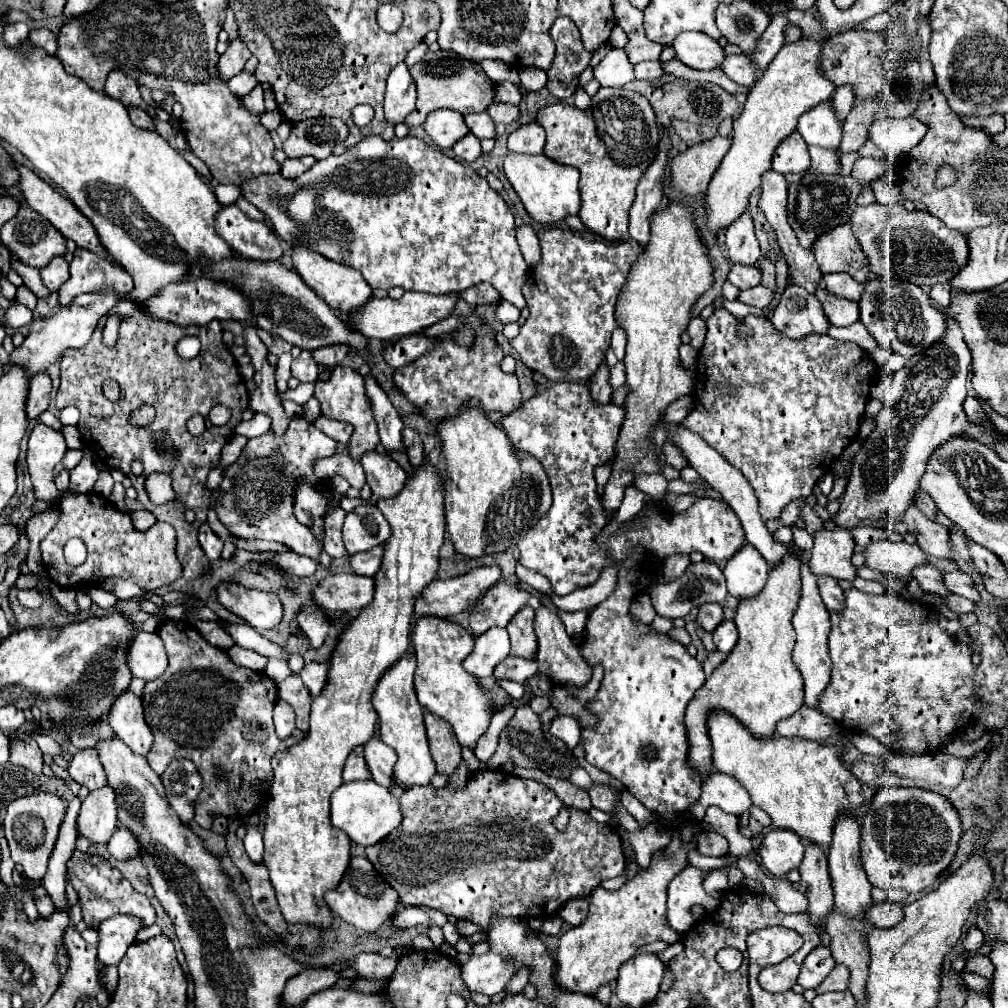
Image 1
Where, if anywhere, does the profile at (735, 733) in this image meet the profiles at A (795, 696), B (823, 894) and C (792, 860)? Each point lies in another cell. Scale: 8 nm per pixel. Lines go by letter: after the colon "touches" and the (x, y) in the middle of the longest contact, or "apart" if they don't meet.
A: touches (738, 720)
B: touches (818, 844)
C: touches (792, 830)

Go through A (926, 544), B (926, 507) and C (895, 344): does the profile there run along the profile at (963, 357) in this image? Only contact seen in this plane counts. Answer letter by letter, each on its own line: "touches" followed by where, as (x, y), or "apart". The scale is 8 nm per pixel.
A: touches (905, 512)
B: touches (914, 496)
C: touches (934, 343)

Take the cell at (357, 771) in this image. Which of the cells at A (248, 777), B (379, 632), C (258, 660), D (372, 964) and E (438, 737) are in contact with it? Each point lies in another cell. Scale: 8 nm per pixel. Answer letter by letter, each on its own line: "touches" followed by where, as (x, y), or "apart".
A: apart
B: touches (347, 758)
C: apart
D: apart
E: apart

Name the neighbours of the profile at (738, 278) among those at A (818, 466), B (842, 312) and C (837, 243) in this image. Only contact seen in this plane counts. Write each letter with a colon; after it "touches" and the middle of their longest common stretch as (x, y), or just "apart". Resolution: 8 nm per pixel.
A: apart
B: apart
C: apart

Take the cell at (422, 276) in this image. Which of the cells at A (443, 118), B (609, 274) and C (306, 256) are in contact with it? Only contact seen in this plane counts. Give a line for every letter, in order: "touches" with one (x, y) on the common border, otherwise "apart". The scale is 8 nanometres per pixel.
A: touches (440, 149)
B: touches (523, 286)
C: touches (343, 263)

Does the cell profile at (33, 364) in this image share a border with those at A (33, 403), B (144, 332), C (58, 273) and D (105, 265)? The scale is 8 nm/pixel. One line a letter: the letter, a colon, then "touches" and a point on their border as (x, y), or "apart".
A: touches (38, 373)
B: touches (86, 343)
C: apart
D: touches (91, 292)

